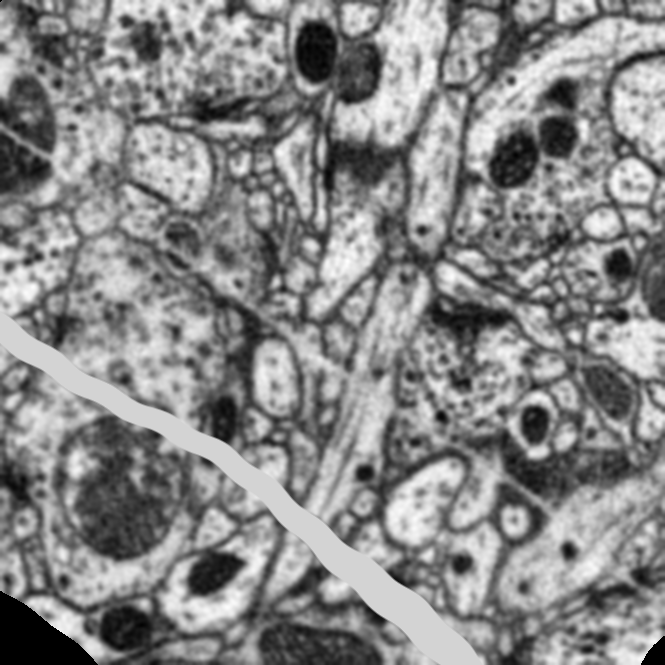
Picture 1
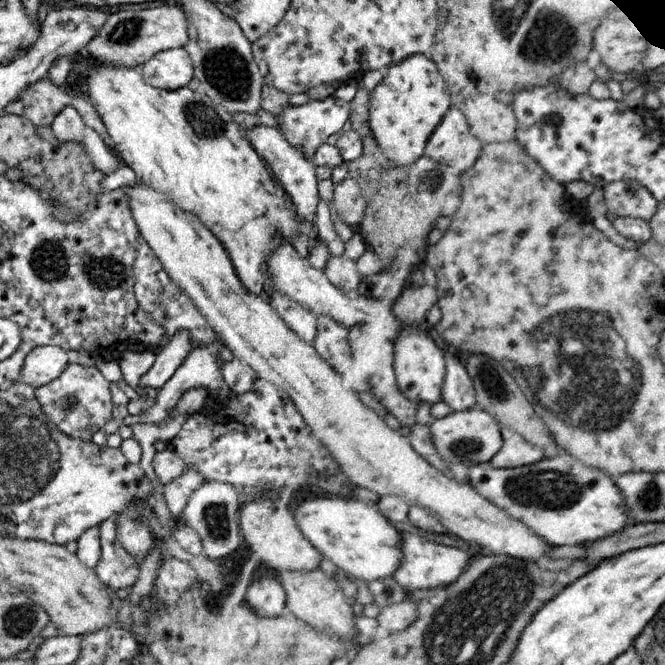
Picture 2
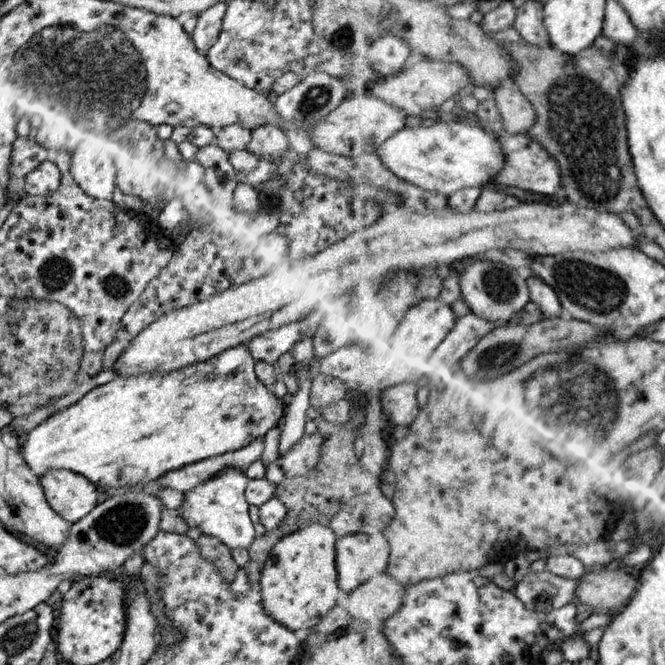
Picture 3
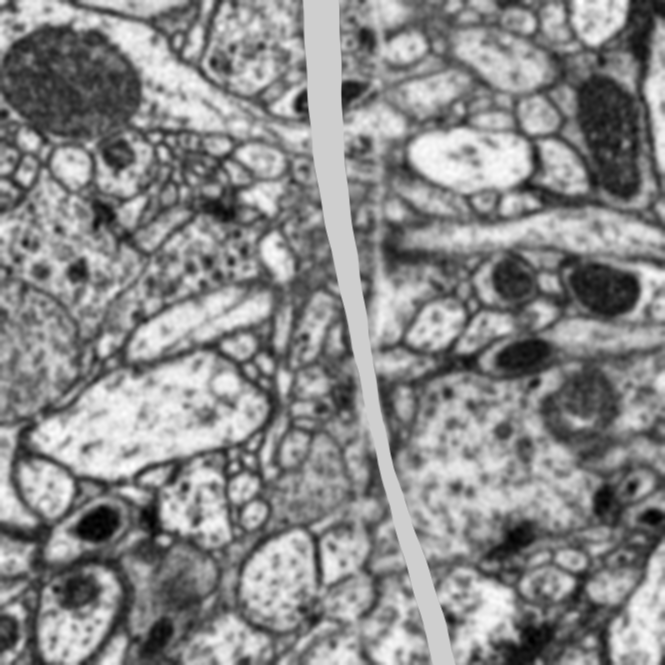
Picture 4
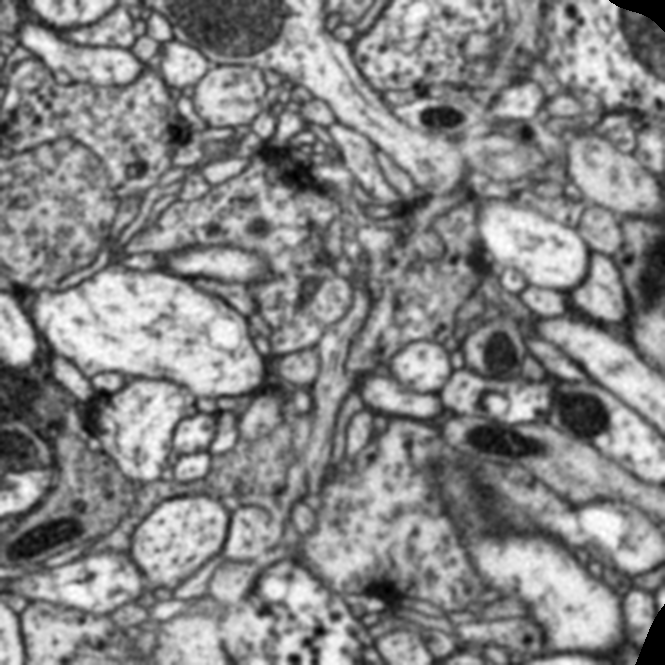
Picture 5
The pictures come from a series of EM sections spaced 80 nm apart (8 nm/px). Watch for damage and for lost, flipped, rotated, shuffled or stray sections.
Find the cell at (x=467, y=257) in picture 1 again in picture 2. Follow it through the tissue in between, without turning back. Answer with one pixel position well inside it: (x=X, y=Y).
(x=169, y=358)

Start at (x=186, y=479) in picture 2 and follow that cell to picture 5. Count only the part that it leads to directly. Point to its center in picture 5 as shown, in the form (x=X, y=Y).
(x=358, y=153)

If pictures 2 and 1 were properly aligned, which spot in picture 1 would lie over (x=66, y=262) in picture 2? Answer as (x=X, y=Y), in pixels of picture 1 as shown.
(x=542, y=141)

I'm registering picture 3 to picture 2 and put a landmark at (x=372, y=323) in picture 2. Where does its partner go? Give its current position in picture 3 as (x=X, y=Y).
(x=372, y=360)

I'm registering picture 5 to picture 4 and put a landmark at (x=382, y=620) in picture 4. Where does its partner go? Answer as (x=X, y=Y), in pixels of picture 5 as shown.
(x=258, y=615)

